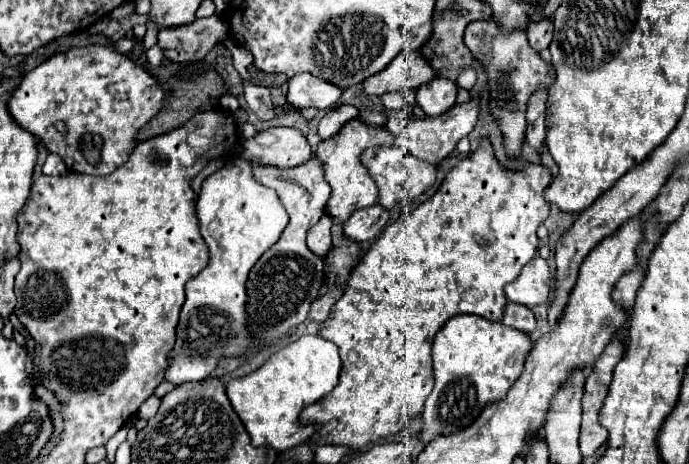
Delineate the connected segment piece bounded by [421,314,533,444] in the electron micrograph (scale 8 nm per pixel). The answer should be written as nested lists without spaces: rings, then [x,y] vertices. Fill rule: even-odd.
[[[475,314],[451,318],[433,340],[435,388],[425,402],[421,442],[427,444],[441,434],[453,434],[469,426],[485,404],[501,400],[523,370],[523,358],[531,350],[529,334],[491,322]]]

